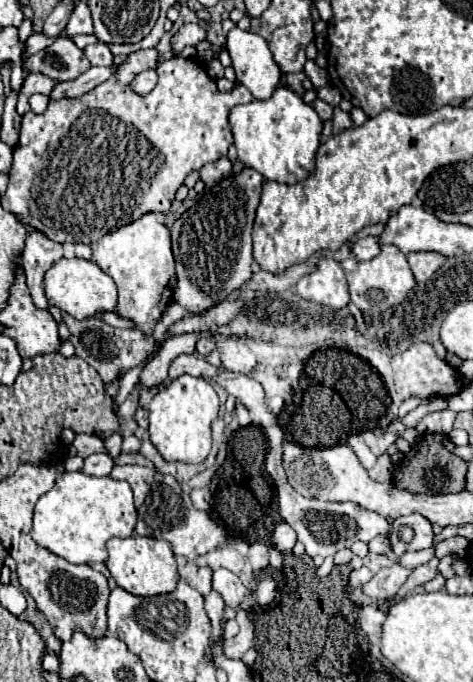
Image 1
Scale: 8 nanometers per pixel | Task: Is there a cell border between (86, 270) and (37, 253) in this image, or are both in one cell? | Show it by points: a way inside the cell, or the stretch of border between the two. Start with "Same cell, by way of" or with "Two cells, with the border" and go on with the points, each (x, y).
Two cells, with the border (51, 306), (44, 291), (45, 270), (48, 270), (49, 266), (53, 265), (53, 262), (59, 261), (63, 256)

